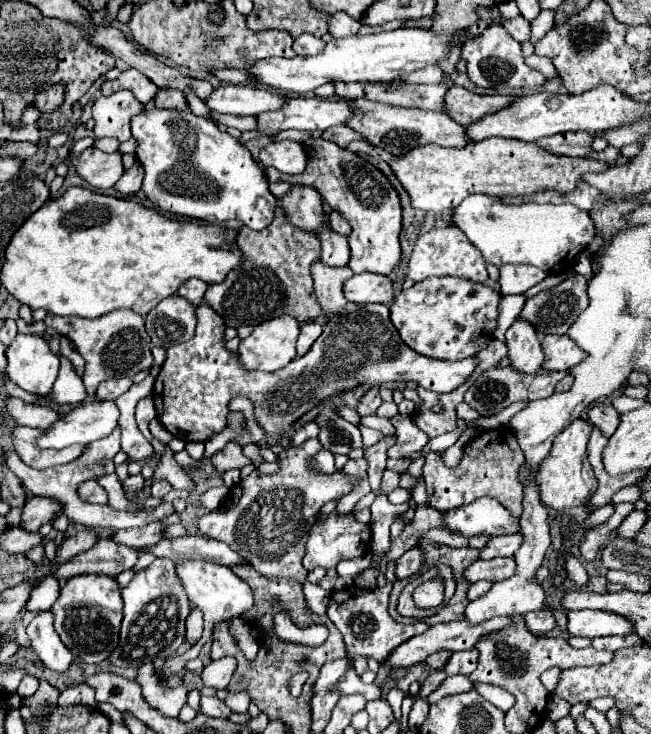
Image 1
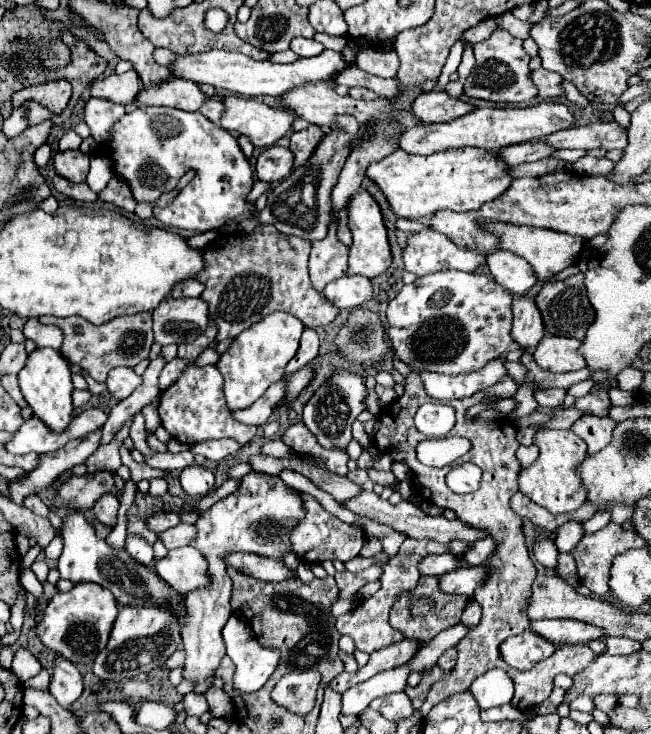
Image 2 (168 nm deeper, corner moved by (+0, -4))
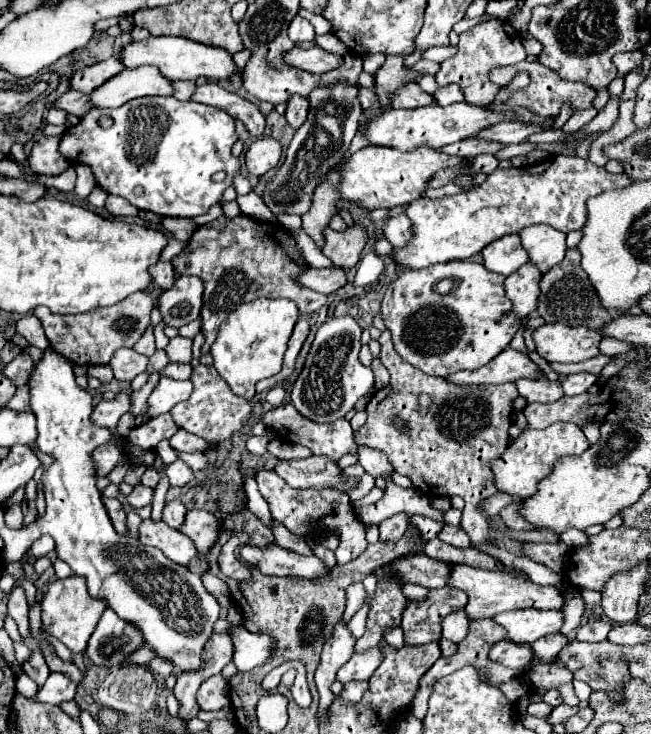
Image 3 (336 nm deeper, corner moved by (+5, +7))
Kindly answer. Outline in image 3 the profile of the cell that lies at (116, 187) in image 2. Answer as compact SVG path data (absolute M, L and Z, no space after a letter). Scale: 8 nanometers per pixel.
M108 195L108 199L106 199L106 211L110 215L122 215L122 217L126 217L126 215L138 215L138 209L132 203L124 201L122 197L114 197L114 195Z

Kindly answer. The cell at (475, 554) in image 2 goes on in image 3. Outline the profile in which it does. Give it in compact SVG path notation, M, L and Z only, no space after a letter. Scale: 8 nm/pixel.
M444 525L442 531L438 533L438 539L452 547L468 547L470 545L470 537L466 535L466 531L462 527L454 527L454 525Z

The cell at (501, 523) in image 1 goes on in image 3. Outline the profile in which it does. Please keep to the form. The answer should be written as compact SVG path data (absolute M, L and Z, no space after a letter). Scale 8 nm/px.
M310 455L306 459L292 461L276 461L274 471L292 487L298 489L322 489L332 487L338 491L346 491L358 483L358 479L350 479L342 483L340 467L322 455Z

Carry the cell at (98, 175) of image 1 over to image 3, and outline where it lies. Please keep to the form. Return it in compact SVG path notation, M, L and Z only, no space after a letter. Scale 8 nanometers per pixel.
M40 137L36 139L30 155L28 165L34 175L60 175L70 163L58 151L60 137Z

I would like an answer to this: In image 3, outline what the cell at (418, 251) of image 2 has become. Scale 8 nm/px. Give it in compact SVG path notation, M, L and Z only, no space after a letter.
M404 213L388 217L382 233L384 233L384 237L386 237L394 247L404 247L404 243L408 243L408 239L412 237L408 217L406 217Z

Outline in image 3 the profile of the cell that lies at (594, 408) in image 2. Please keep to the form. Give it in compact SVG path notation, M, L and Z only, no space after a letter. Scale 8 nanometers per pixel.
M582 371L582 373L568 375L564 379L562 387L564 387L564 393L566 395L580 395L580 393L586 393L594 383L596 383L596 375Z

